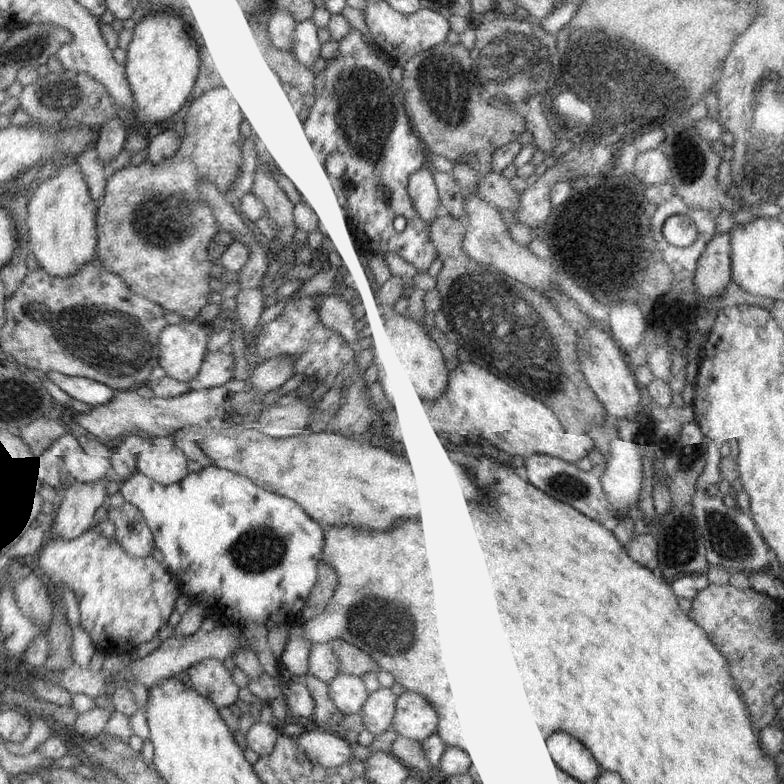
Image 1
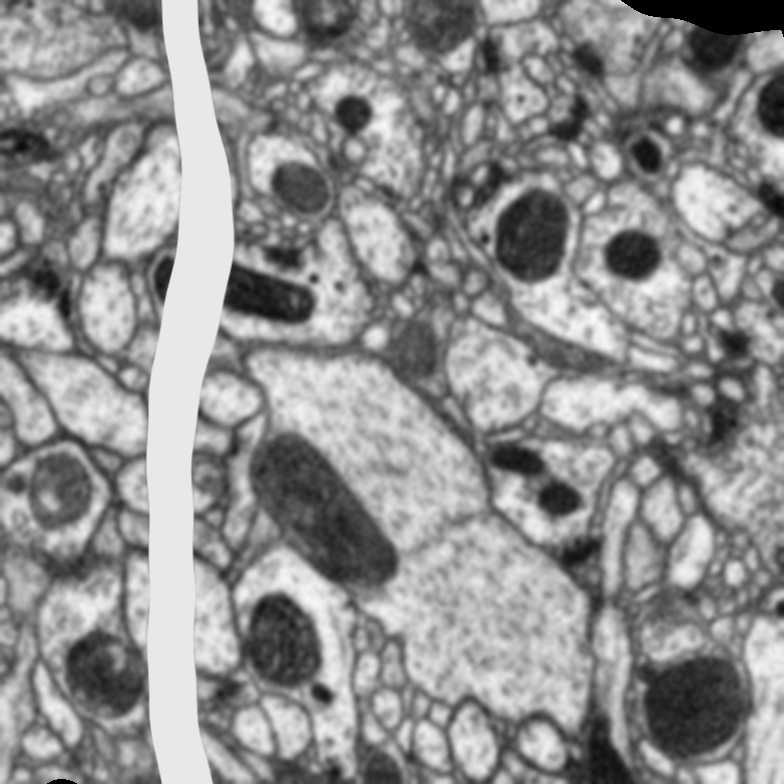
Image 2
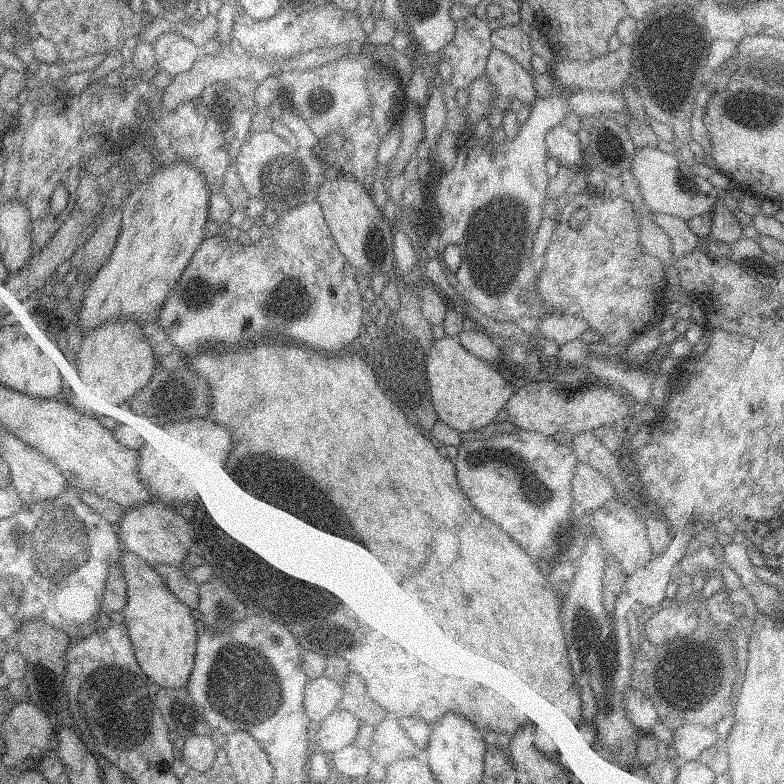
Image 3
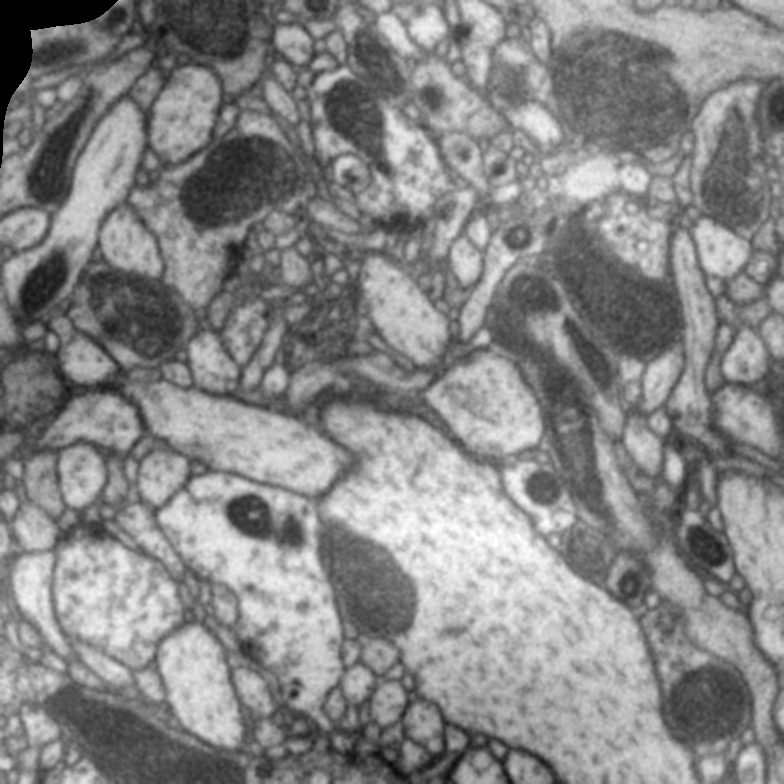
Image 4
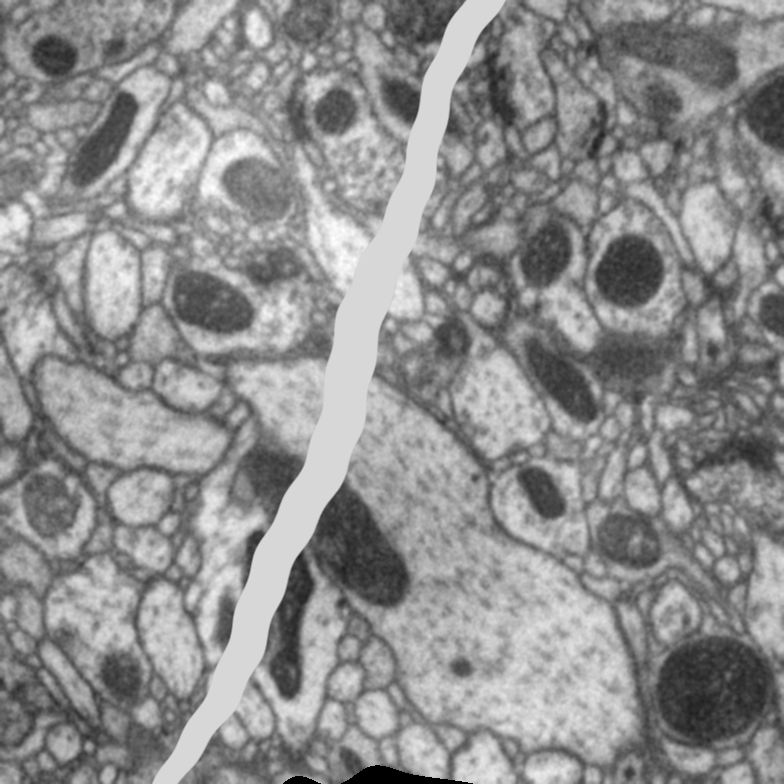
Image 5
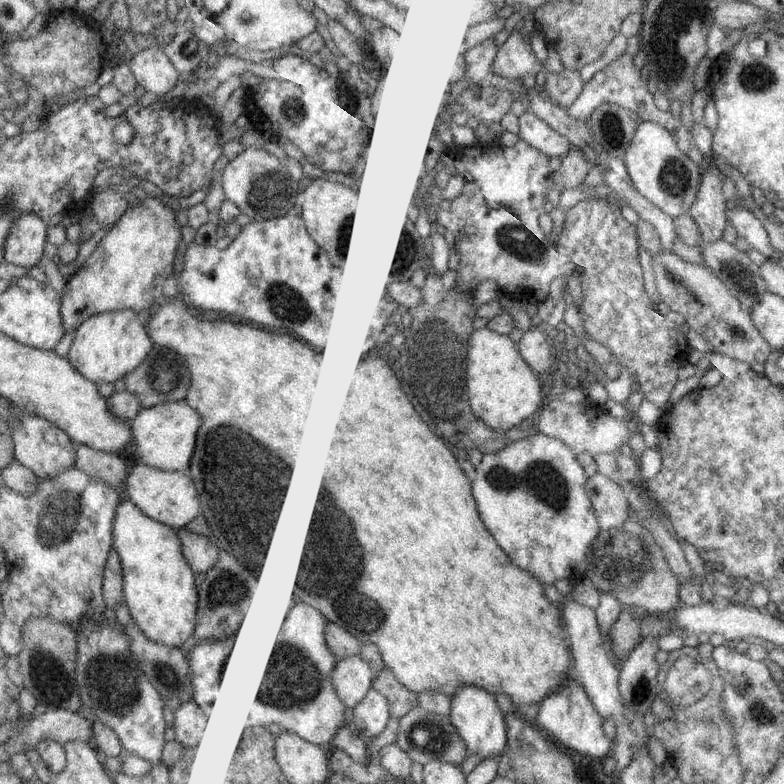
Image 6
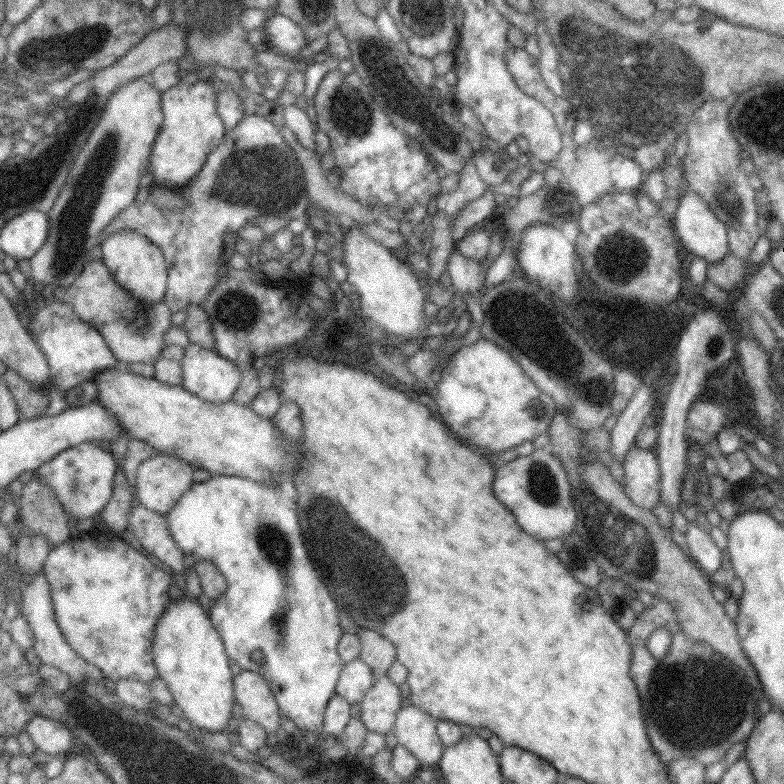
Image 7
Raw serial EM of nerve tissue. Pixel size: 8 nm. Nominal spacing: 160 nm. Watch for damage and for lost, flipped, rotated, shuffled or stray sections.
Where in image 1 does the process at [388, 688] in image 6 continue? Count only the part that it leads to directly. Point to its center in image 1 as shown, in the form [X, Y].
[352, 661]

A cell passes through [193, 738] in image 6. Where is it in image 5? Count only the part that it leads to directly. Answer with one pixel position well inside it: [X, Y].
[232, 736]

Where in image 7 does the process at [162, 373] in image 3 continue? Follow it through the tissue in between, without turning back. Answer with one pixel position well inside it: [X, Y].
[196, 326]

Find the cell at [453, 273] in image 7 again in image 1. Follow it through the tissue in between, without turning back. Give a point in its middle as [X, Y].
[421, 185]

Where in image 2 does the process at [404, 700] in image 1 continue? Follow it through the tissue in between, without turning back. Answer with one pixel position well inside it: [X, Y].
[429, 745]

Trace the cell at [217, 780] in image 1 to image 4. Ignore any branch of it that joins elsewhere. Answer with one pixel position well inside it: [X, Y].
[191, 661]

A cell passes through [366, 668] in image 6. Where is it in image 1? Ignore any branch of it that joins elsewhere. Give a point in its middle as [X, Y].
[347, 692]

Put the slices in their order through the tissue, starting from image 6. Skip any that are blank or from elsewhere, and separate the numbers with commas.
6, 3, 2, 5, 7, 4, 1

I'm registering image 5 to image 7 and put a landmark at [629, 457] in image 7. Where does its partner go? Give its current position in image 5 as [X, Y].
[634, 459]

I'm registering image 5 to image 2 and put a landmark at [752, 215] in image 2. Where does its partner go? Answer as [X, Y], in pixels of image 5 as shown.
[740, 228]

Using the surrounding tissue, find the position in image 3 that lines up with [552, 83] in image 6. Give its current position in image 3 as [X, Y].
[543, 67]

